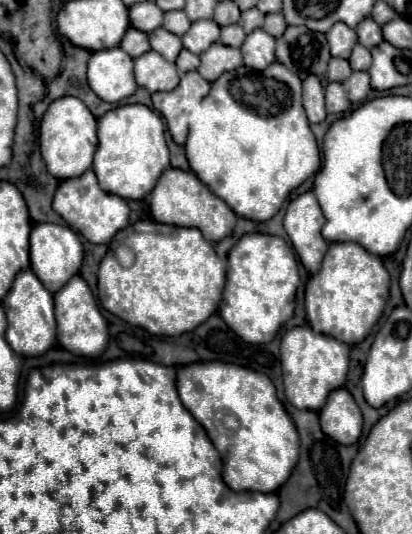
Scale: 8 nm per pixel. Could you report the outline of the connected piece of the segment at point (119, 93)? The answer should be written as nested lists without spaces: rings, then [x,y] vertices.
[[[119,46],[93,52],[89,60],[87,80],[91,90],[105,102],[119,102],[137,88],[133,76],[133,58]]]

